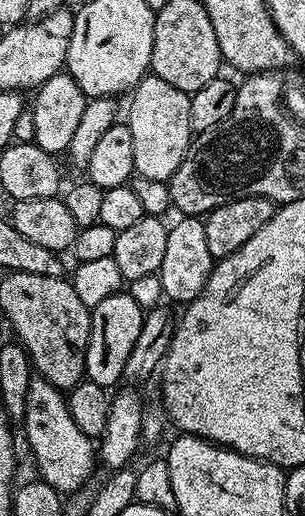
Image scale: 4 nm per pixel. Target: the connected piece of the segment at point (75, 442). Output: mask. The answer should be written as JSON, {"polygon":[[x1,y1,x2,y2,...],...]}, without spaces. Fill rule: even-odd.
{"polygon":[[33,376,28,387,27,411,21,423,25,425,27,443,35,457,40,478,63,495,80,492,97,468,97,451,92,438,76,426,64,392,45,377]]}

